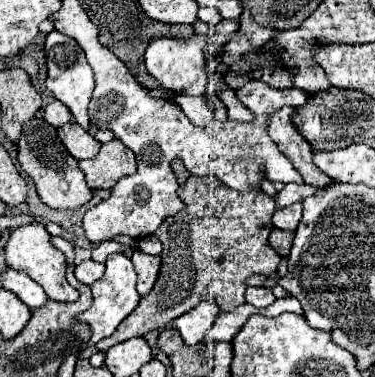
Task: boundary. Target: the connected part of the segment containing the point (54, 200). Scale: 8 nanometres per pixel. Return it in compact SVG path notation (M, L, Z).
M41 116L29 120L23 126L19 144L17 144L17 160L21 168L33 178L37 186L37 194L49 208L55 210L75 210L85 206L93 198L93 190L85 182L85 174L77 166L77 160L67 152L67 148L57 138L57 130L51 128Z

